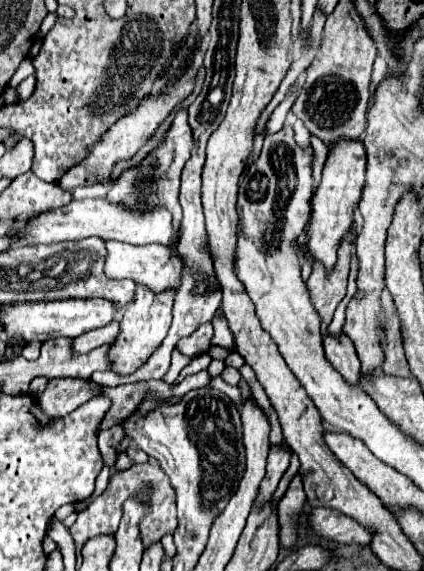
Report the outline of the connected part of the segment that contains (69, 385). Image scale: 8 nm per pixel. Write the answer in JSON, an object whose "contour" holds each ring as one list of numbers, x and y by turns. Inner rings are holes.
{"contour":[[54,378,48,380,46,390,38,396,38,406,46,416,60,420,94,396,100,396,100,386,92,380]]}

